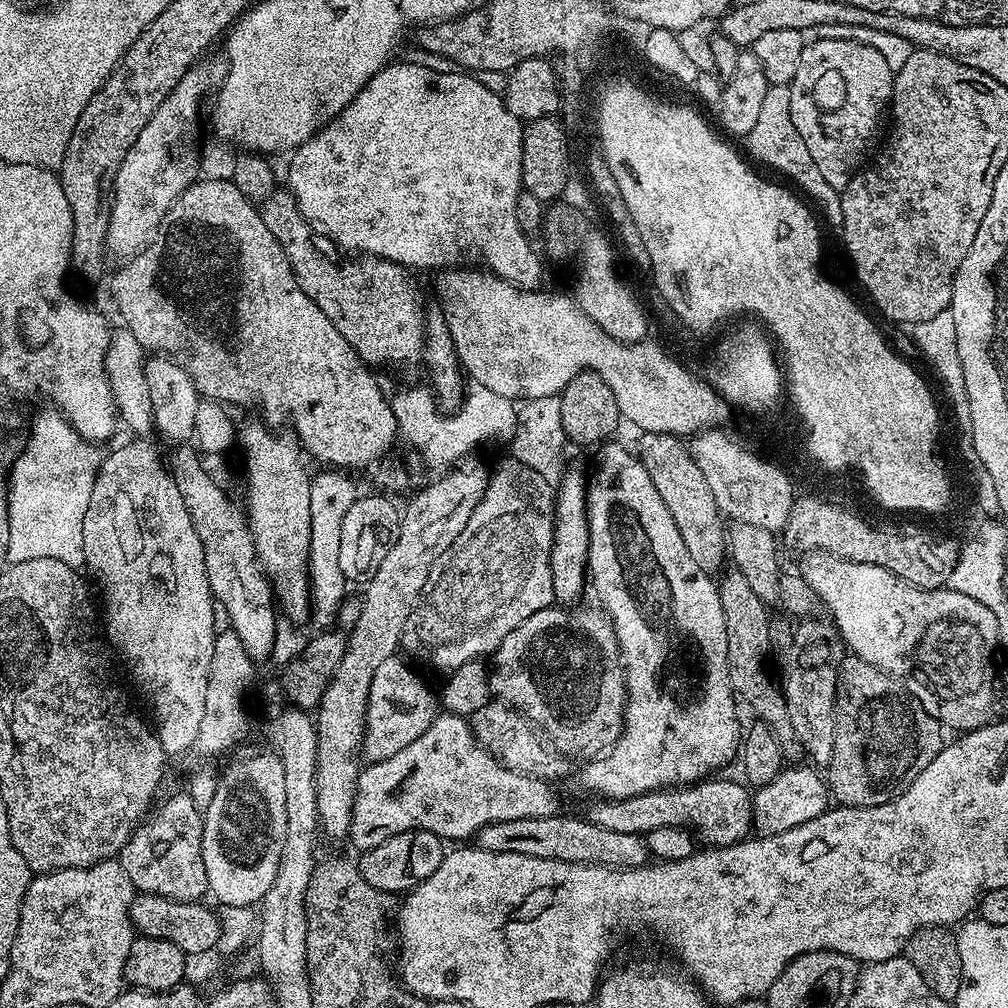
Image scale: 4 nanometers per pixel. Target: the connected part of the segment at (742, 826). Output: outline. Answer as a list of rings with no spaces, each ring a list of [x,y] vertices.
[[[705,778],[698,784],[678,788],[659,788],[656,792],[638,794],[625,800],[601,799],[586,812],[586,818],[606,830],[618,830],[618,834],[646,834],[662,826],[687,828],[708,846],[736,844],[739,840],[749,839],[754,828],[753,793],[739,779],[716,779],[720,778]]]

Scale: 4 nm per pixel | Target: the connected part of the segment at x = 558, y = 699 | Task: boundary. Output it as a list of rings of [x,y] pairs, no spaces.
[[[564,606],[543,608],[530,614],[522,626],[514,626],[491,657],[490,683],[497,697],[520,696],[522,712],[531,712],[531,716],[540,720],[555,736],[560,748],[569,751],[608,750],[624,731],[624,703],[628,700],[624,661],[620,658],[614,626],[603,611],[596,606],[580,607],[571,610]]]

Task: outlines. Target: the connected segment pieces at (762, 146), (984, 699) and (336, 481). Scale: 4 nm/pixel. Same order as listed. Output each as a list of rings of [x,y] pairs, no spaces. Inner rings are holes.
[[[768,85],[766,99],[762,101],[757,122],[754,126],[754,130],[750,130],[750,134],[746,137],[746,144],[748,144],[749,152],[747,152],[747,155],[751,157],[757,165],[765,164],[766,167],[773,168],[774,171],[781,172],[784,176],[789,176],[789,178],[797,184],[795,187],[799,189],[817,209],[820,207],[821,210],[824,211],[824,216],[830,223],[836,224],[836,226],[843,225],[844,219],[842,218],[840,192],[834,186],[830,186],[830,182],[826,182],[826,177],[818,171],[818,165],[814,163],[814,158],[810,155],[810,149],[806,147],[806,142],[802,142],[802,134],[798,134],[798,129],[794,126],[794,118],[790,118],[789,85]]]
[[[808,550],[801,556],[804,557],[798,565],[800,576],[810,582],[810,590],[814,590],[817,601],[828,607],[831,623],[851,655],[897,678],[925,684],[937,696],[936,704],[927,705],[928,712],[945,729],[957,728],[955,731],[960,734],[973,732],[997,715],[996,652],[1000,648],[1000,631],[998,618],[994,618],[982,602],[966,594],[958,594],[947,586],[919,588],[882,566],[854,562],[835,556],[833,552]]]
[[[320,470],[312,476],[310,486],[310,579],[312,582],[311,623],[324,630],[340,612],[344,604],[346,577],[340,570],[340,547],[342,546],[342,522],[350,506],[358,498],[356,484],[342,470]]]

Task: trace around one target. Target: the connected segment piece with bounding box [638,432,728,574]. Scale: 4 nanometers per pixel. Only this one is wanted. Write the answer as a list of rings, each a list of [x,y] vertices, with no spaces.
[[[640,432],[638,438],[640,464],[646,466],[654,490],[658,490],[662,502],[666,502],[666,510],[670,510],[670,518],[674,518],[674,526],[678,526],[686,550],[690,550],[690,558],[709,574],[715,573],[715,568],[723,569],[728,556],[726,520],[718,502],[714,502],[714,493],[710,491],[706,477],[694,462],[689,445],[681,437],[665,432]]]

